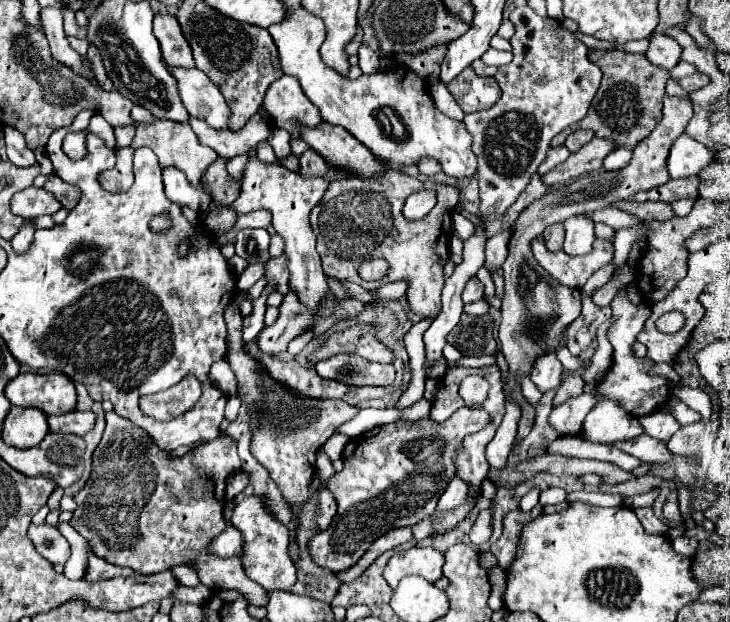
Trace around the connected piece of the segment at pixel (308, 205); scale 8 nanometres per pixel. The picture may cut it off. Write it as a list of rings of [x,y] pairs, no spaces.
[[[250,150],[248,158],[250,158],[250,162],[246,164],[242,192],[234,200],[232,208],[238,214],[248,214],[248,212],[260,210],[260,208],[264,208],[272,214],[272,228],[286,242],[284,254],[288,256],[290,288],[296,292],[298,300],[306,308],[316,310],[328,292],[328,284],[326,284],[326,276],[322,272],[320,256],[316,252],[316,236],[310,228],[308,218],[310,218],[310,210],[322,200],[330,182],[324,178],[302,178],[296,172],[290,172],[288,168],[284,168],[280,164],[262,164],[256,158],[256,150]]]

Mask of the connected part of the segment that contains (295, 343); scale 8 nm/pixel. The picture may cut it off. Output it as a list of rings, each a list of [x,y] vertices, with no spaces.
[[[308,330],[308,332],[302,332],[302,336],[296,336],[290,344],[288,344],[288,352],[292,354],[292,356],[296,356],[296,354],[300,354],[304,348],[306,348],[306,344],[312,340],[312,332]]]

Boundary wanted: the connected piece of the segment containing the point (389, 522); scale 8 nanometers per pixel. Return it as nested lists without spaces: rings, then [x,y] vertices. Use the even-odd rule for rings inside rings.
[[[466,406],[460,408],[446,422],[434,422],[430,416],[424,416],[420,420],[396,420],[352,438],[342,452],[344,470],[328,480],[328,488],[338,500],[338,514],[328,526],[328,530],[318,532],[308,540],[308,552],[312,560],[334,574],[344,572],[352,568],[372,546],[372,542],[380,538],[384,532],[414,526],[428,514],[432,514],[446,484],[450,484],[450,480],[456,474],[456,452],[460,452],[464,436],[474,434],[484,426],[488,426],[488,412],[484,412],[482,408]]]

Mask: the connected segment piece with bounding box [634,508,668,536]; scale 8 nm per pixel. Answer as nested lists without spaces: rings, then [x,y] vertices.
[[[634,508],[634,514],[638,516],[640,524],[644,526],[644,530],[646,530],[648,534],[654,534],[654,536],[660,536],[660,534],[662,534],[662,536],[664,536],[664,534],[668,532],[668,526],[654,516],[652,508]]]

